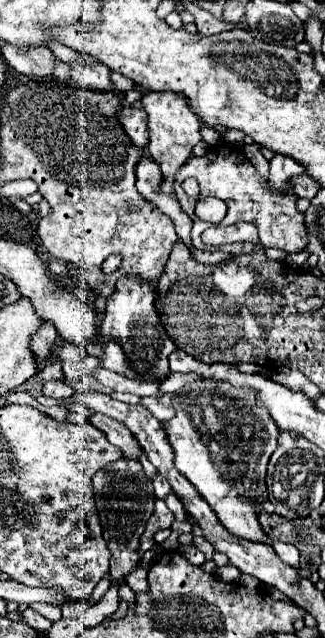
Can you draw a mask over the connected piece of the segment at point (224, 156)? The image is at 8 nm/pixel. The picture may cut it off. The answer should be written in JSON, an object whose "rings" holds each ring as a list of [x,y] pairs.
{"rings":[[[216,145],[210,147],[206,155],[202,157],[190,157],[186,165],[180,167],[180,171],[174,177],[174,191],[178,195],[178,203],[192,217],[192,221],[200,221],[194,213],[196,203],[184,193],[180,187],[186,177],[196,177],[200,193],[198,199],[204,197],[218,197],[226,203],[228,213],[220,221],[220,225],[232,225],[236,221],[248,221],[258,227],[260,243],[264,247],[278,247],[286,253],[298,253],[304,251],[308,245],[308,231],[304,225],[304,215],[296,211],[296,197],[290,199],[290,195],[274,195],[268,189],[266,179],[254,169],[254,165],[246,159],[246,155],[240,149],[228,147],[228,145]]]}

